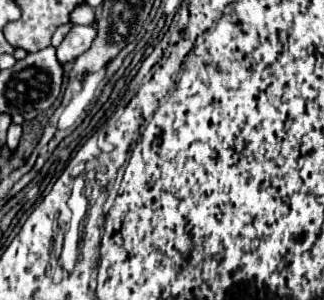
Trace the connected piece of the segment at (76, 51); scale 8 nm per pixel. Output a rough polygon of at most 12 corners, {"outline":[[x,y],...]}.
{"outline":[[73,25],[57,47],[65,65],[91,47],[95,25]]}

